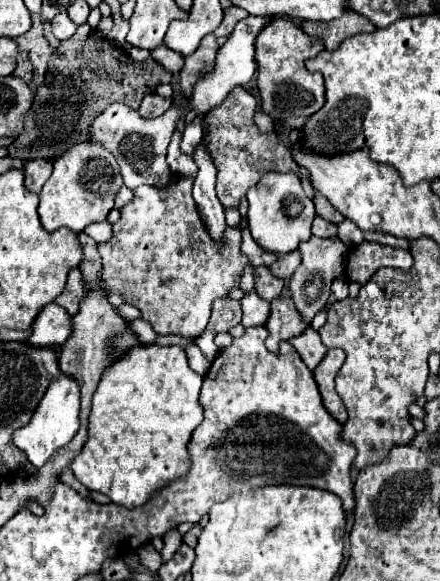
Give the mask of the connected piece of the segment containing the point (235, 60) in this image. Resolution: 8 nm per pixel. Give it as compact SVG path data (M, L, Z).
M248 16L246 20L240 20L234 28L234 32L230 34L228 42L220 48L218 58L216 58L216 72L206 74L196 86L194 86L194 94L190 98L190 106L196 110L196 114L206 114L210 112L214 106L222 104L222 100L228 96L228 92L234 86L246 86L250 82L250 78L254 76L256 64L254 64L254 40L258 36L258 32L268 24L268 18L260 18L260 16Z

